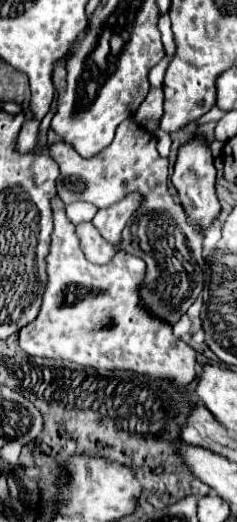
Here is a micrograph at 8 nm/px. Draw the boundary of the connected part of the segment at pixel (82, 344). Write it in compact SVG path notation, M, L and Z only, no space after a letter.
M54 196L54 234L48 262L48 286L38 318L18 334L20 346L30 356L62 358L100 370L132 370L158 378L174 378L186 386L196 374L196 350L172 334L170 324L150 316L138 298L146 264L118 252L106 266L86 260L74 224L68 222L64 202Z

